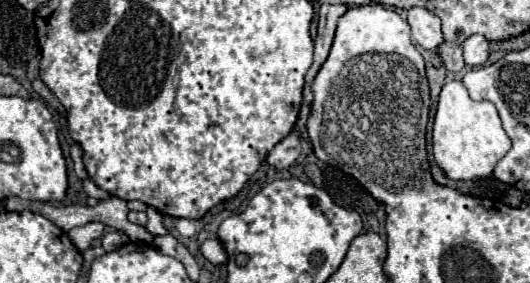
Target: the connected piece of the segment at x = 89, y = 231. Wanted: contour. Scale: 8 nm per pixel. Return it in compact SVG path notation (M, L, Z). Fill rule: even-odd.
M88 223L88 225L82 225L82 227L76 227L76 229L68 231L70 241L80 251L86 251L92 245L92 241L100 239L102 235L104 235L104 225L100 225L100 223Z

